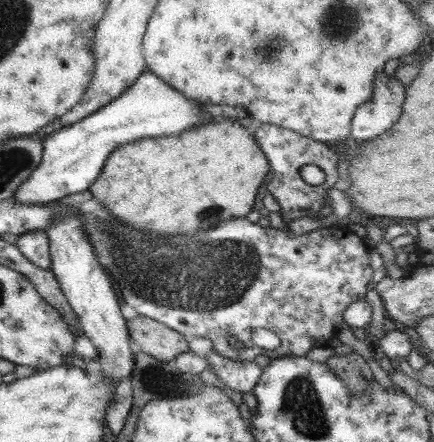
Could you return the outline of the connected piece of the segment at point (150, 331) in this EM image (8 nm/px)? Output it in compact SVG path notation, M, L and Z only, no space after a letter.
M137 315L125 324L137 348L154 359L172 362L177 355L189 351L183 335L153 319Z

